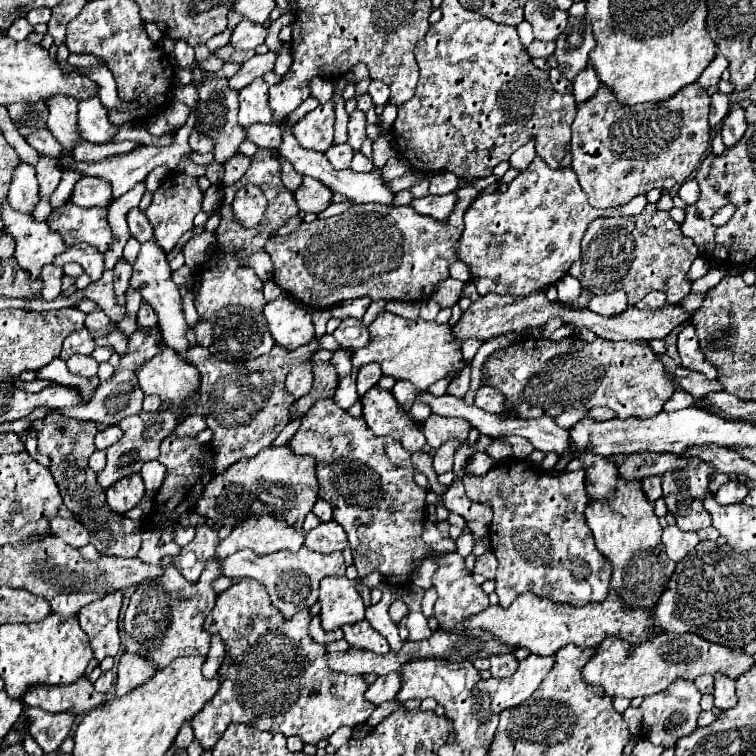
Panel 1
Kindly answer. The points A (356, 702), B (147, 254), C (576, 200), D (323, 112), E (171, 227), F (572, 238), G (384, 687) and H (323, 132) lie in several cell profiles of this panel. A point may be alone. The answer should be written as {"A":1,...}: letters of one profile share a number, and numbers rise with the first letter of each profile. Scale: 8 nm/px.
{"A":1,"B":2,"C":3,"D":4,"E":5,"F":3,"G":6,"H":4}

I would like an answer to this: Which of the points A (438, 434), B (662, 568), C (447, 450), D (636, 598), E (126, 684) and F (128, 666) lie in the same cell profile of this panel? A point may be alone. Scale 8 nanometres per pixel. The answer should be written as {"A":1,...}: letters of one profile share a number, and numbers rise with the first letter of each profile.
{"A":1,"B":2,"C":3,"D":2,"E":4,"F":4}

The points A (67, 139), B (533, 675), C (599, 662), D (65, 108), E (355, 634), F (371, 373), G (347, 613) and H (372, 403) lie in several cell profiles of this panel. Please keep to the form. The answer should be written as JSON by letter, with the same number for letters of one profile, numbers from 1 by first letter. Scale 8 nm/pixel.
{"A":1,"B":2,"C":3,"D":1,"E":4,"F":5,"G":6,"H":7}

